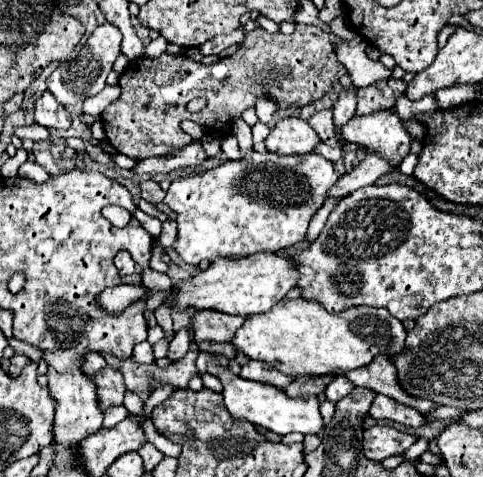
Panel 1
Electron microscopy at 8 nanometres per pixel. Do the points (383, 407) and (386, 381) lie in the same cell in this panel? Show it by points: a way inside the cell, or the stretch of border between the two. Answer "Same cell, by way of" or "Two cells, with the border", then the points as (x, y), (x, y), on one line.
Two cells, with the border (375, 395), (381, 394), (400, 404), (415, 408), (425, 417)

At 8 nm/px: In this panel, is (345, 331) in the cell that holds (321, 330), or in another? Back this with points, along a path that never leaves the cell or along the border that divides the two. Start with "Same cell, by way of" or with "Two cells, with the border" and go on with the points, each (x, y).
Same cell, by way of (330, 336)

